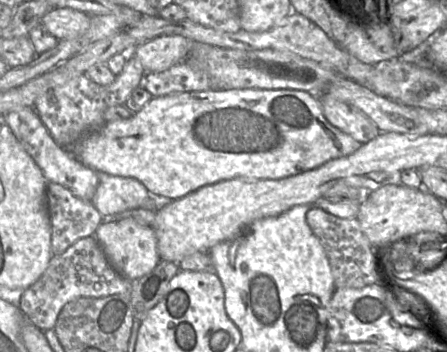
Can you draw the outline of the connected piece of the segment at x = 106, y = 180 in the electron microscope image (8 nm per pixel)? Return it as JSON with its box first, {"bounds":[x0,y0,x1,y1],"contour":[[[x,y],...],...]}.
{"bounds":[91,172,156,219],"contour":[[[97,172],[97,175],[99,177],[99,183],[91,203],[103,216],[103,219],[104,217],[111,217],[127,210],[133,210],[138,208],[156,209],[154,200],[151,199],[151,195],[156,195],[156,194],[151,194],[147,190],[147,188],[138,180],[130,177],[112,176],[103,172]]]}

